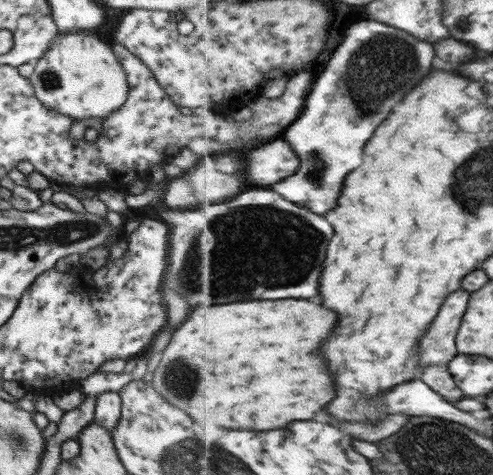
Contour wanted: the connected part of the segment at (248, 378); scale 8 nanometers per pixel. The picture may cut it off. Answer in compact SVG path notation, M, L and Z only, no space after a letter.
M251 300L245 304L199 306L190 309L189 316L171 334L150 382L169 404L185 412L187 404L177 404L177 388L179 402L189 402L199 392L203 396L211 392L217 400L217 420L225 428L277 430L295 420L311 420L337 394L327 360L321 356L321 346L337 322L337 312L309 300Z

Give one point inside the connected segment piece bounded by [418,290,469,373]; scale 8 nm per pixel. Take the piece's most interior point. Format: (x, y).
(438, 347)

